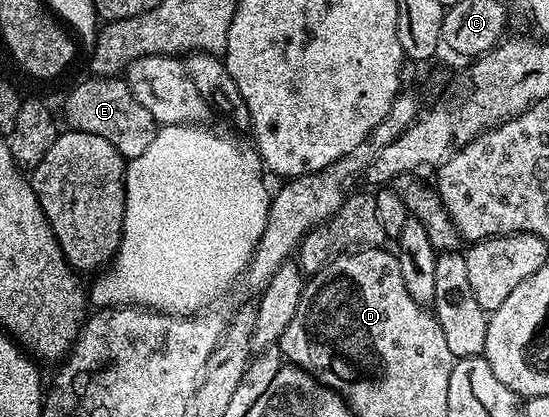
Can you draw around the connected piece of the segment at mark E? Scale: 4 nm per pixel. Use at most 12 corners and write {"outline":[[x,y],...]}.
{"outline":[[121,78],[85,80],[65,100],[75,132],[107,138],[126,161],[157,121]]}

